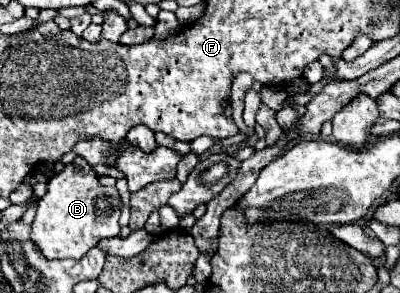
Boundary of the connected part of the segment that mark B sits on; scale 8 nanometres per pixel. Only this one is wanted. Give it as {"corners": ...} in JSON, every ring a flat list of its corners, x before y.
{"corners":[[83,157,65,165,65,169,47,183,47,193,37,205,31,241,47,259,81,259,101,239,115,237,121,231,121,197,117,189,101,187,93,167,83,161]]}

